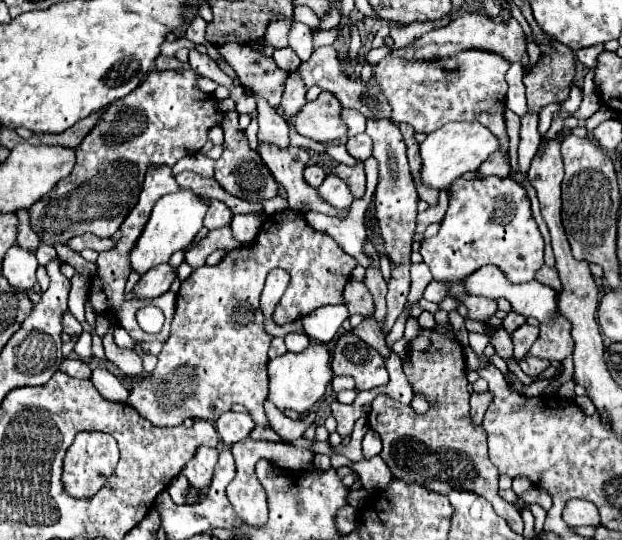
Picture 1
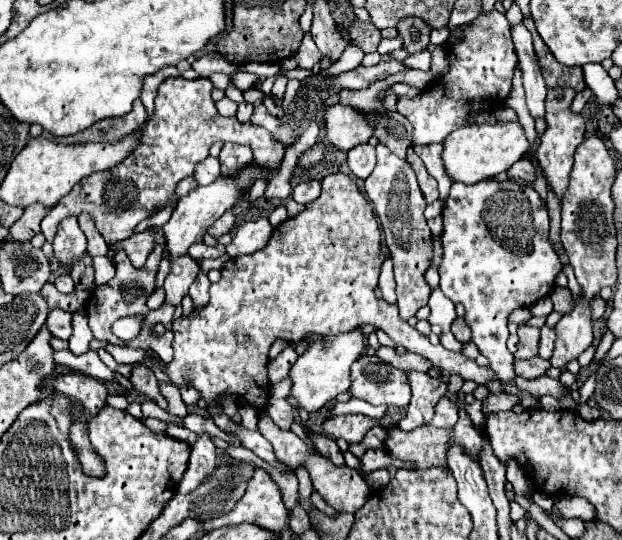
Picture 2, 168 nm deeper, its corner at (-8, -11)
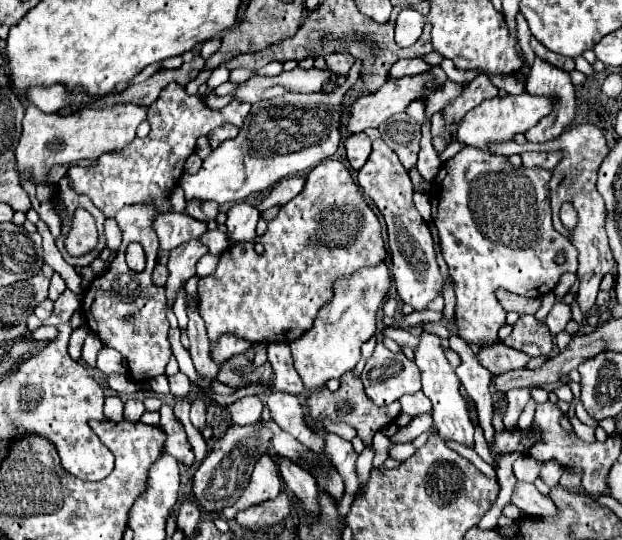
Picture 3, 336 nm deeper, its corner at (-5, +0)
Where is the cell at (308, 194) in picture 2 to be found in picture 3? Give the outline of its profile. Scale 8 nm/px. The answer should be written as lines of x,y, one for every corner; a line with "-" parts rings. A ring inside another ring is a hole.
305,177
283,179
283,181
279,181
279,185
275,185
271,189
271,193
261,201
261,205
257,209
267,211
269,207
281,207
281,205
289,203
303,187
305,187

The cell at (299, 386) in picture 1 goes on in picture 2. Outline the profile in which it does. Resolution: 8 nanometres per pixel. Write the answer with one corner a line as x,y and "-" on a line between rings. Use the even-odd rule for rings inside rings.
358,330
338,336
326,336
322,344
310,344
308,350
298,356
294,366
290,368
288,378
292,380
290,396
296,398
298,406
306,412
318,412
326,402
334,400
338,394
350,388
350,366
354,360
360,358
364,350
364,336

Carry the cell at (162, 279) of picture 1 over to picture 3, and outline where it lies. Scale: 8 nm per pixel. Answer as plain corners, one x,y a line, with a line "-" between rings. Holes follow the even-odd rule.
193,239
193,241
187,241
183,245
179,245
177,249
171,251
171,257
169,257
169,279
167,279
167,285
165,285
165,291
167,291
167,301
169,301
169,323
171,327
177,327
177,319
175,319
175,313
173,313
173,303
175,303
175,297
177,297
177,291
179,287
183,287
187,283
189,277
195,275
195,265
197,261
207,253
207,245
203,245
201,241

